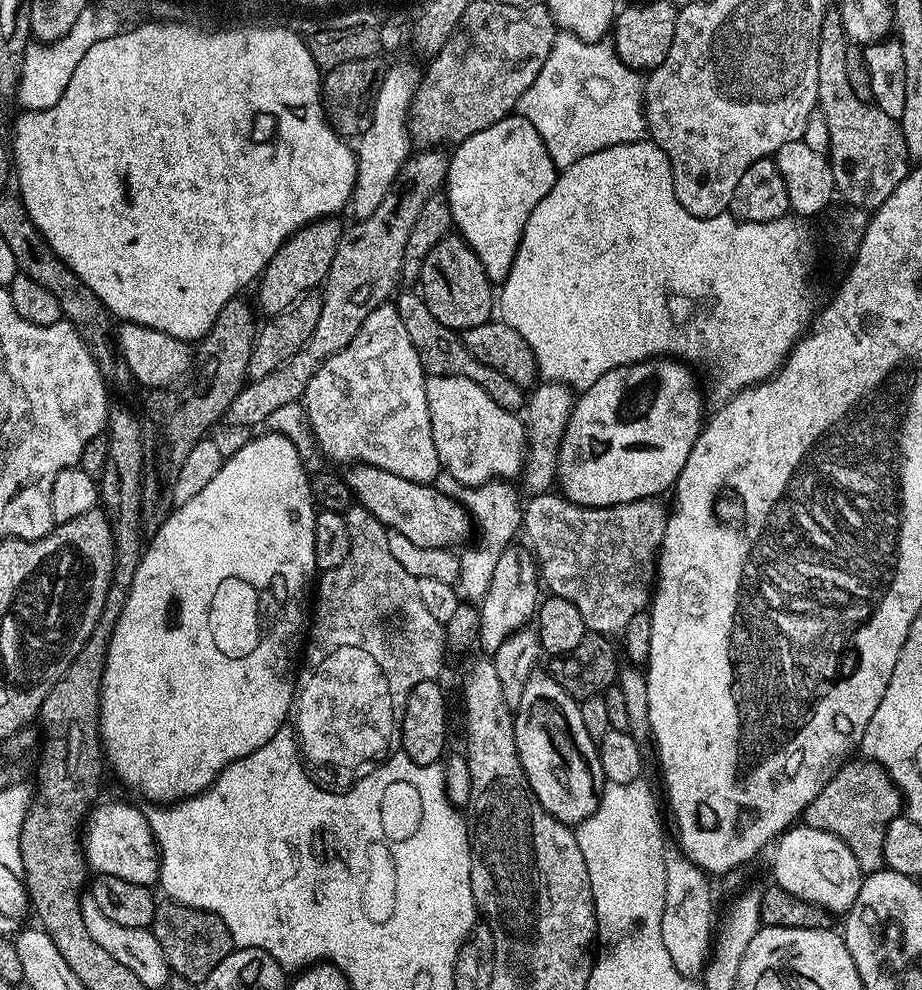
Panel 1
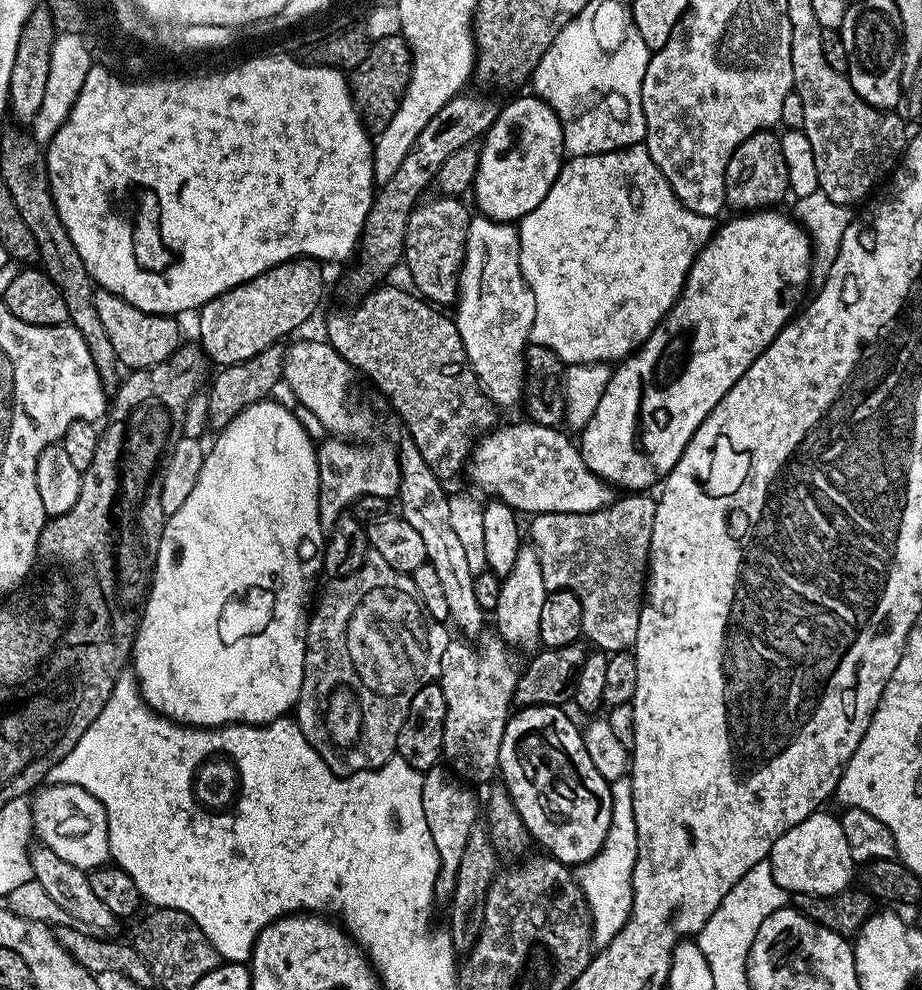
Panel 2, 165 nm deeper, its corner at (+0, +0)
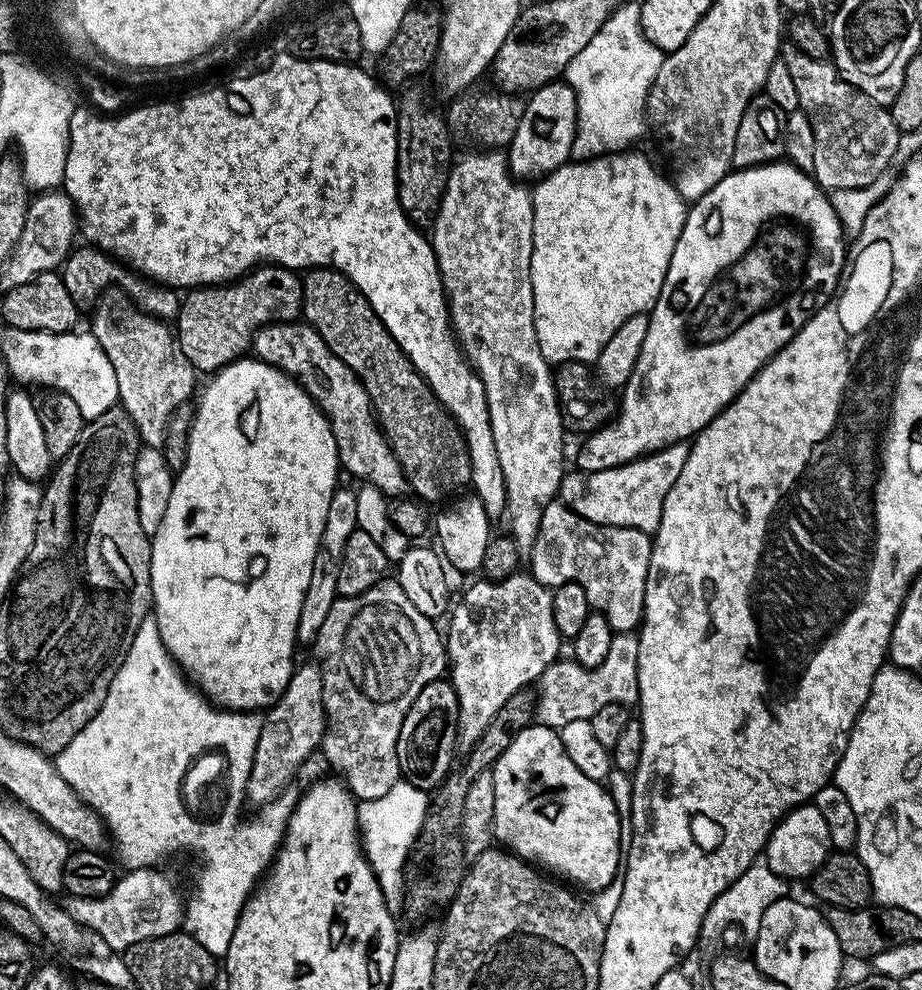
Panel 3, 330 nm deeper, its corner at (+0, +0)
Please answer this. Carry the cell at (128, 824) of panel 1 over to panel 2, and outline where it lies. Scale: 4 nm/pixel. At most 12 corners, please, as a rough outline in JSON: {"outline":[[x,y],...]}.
{"outline":[[73,784],[31,797],[35,835],[89,872],[109,861],[106,810]]}

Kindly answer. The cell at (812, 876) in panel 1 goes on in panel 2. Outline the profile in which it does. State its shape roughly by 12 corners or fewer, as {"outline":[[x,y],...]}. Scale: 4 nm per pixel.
{"outline":[[824,810],[774,842],[774,882],[789,894],[833,896],[854,861]]}

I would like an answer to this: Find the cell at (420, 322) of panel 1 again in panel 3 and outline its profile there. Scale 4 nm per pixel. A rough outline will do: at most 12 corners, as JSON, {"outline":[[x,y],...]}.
{"outline":[[337,268],[303,319],[364,383],[424,502],[472,478],[464,434]]}

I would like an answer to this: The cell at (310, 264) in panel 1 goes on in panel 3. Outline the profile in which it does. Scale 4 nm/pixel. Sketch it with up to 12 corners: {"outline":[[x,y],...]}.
{"outline":[[260,266],[181,299],[176,341],[197,373],[296,320],[303,279]]}

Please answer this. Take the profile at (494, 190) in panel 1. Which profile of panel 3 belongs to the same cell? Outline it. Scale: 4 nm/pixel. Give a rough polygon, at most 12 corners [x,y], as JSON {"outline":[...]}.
{"outline":[[533,91],[506,149],[509,172],[543,178],[569,163],[576,94]]}

